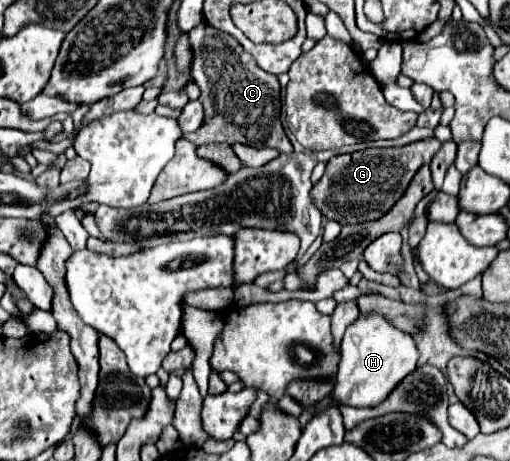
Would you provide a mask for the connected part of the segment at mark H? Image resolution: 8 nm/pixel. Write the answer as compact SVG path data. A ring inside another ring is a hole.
M360 313L360 317L352 325L348 325L342 339L342 359L334 397L344 405L374 407L384 401L408 373L416 369L416 363L418 349L412 335L388 323L380 313Z

